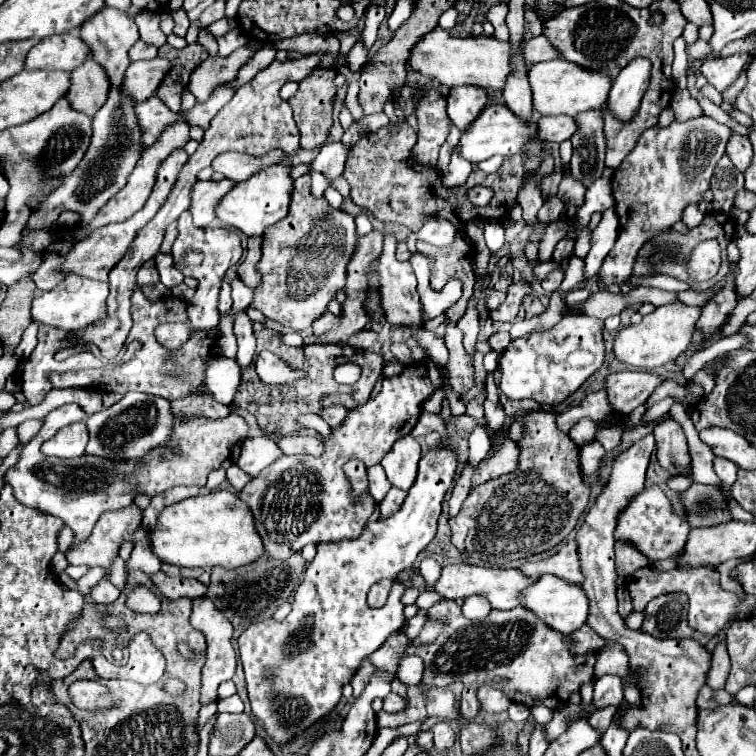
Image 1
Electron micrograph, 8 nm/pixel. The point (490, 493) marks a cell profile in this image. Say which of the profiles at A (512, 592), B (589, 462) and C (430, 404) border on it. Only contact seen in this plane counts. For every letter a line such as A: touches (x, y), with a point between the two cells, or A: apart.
A: touches (487, 566)
B: touches (580, 470)
C: apart

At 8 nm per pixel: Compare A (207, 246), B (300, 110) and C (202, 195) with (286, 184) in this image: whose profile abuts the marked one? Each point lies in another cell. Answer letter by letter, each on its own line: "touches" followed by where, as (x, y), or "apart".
A: touches (230, 227)
B: apart
C: touches (221, 200)

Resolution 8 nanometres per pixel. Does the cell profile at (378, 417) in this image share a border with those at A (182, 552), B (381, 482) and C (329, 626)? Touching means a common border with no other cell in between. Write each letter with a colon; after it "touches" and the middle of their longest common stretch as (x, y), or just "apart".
A: touches (254, 521)
B: touches (373, 498)
C: touches (346, 538)

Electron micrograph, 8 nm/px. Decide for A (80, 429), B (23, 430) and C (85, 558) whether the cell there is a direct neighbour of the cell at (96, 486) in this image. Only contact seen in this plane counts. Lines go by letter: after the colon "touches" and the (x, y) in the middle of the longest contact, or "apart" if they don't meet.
A: touches (52, 436)
B: touches (35, 434)
C: touches (97, 520)

